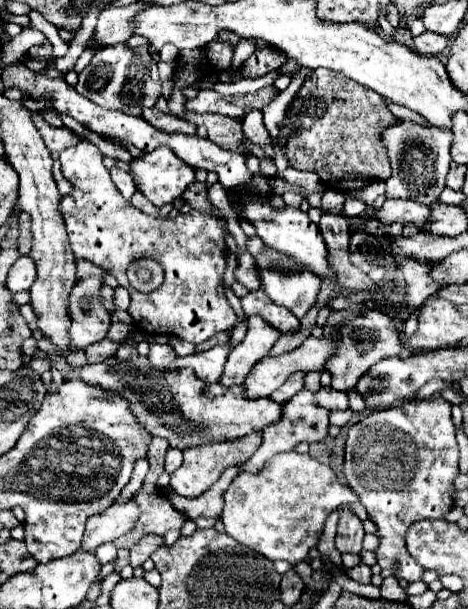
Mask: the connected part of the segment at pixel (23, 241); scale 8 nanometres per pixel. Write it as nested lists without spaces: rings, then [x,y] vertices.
[[[19,215],[19,255],[27,255],[31,249],[31,229],[29,229],[29,215]]]

